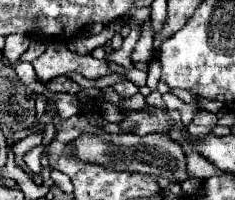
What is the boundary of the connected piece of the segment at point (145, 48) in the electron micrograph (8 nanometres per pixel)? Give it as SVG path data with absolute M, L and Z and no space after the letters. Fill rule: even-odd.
M148 17L142 23L142 35L136 43L136 49L132 51L132 61L142 61L148 63L152 57L152 39L154 39L154 29L152 29L152 19Z

